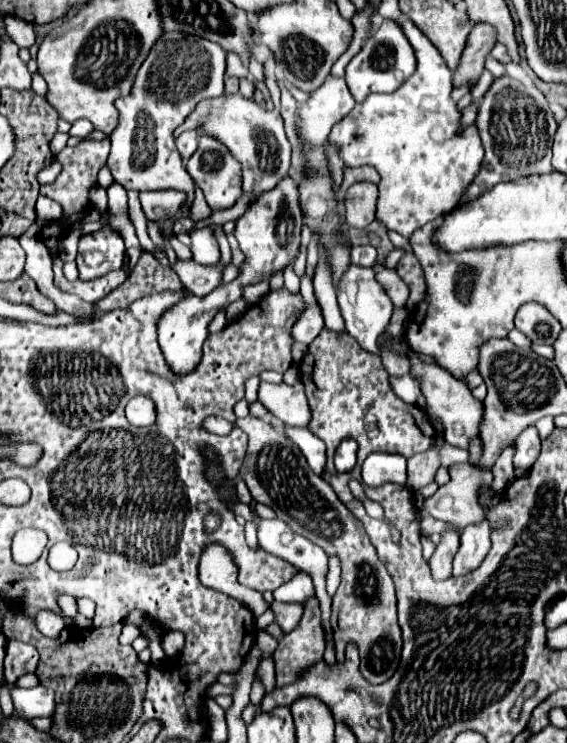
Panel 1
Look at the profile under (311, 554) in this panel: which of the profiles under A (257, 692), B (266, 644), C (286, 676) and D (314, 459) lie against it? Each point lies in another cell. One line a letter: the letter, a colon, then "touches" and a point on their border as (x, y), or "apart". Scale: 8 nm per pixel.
A: apart
B: apart
C: touches (320, 617)
D: apart

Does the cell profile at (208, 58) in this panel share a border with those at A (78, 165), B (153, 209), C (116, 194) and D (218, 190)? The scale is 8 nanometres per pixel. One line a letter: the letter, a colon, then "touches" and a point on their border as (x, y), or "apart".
A: touches (110, 149)
B: touches (170, 189)
C: touches (120, 184)
D: touches (189, 174)

